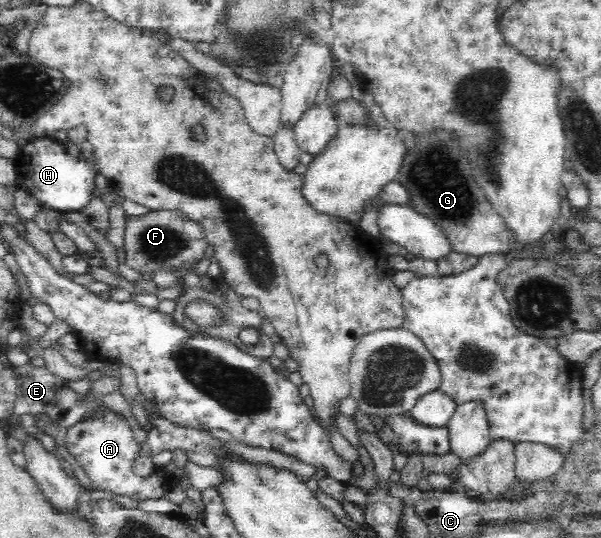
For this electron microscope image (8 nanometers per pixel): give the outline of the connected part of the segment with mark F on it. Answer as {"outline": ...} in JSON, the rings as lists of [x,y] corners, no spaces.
{"outline":[[[151,210],[140,216],[126,216],[126,265],[150,273],[159,267],[179,267],[183,270],[197,265],[204,257],[208,242],[198,222],[179,210]]]}

